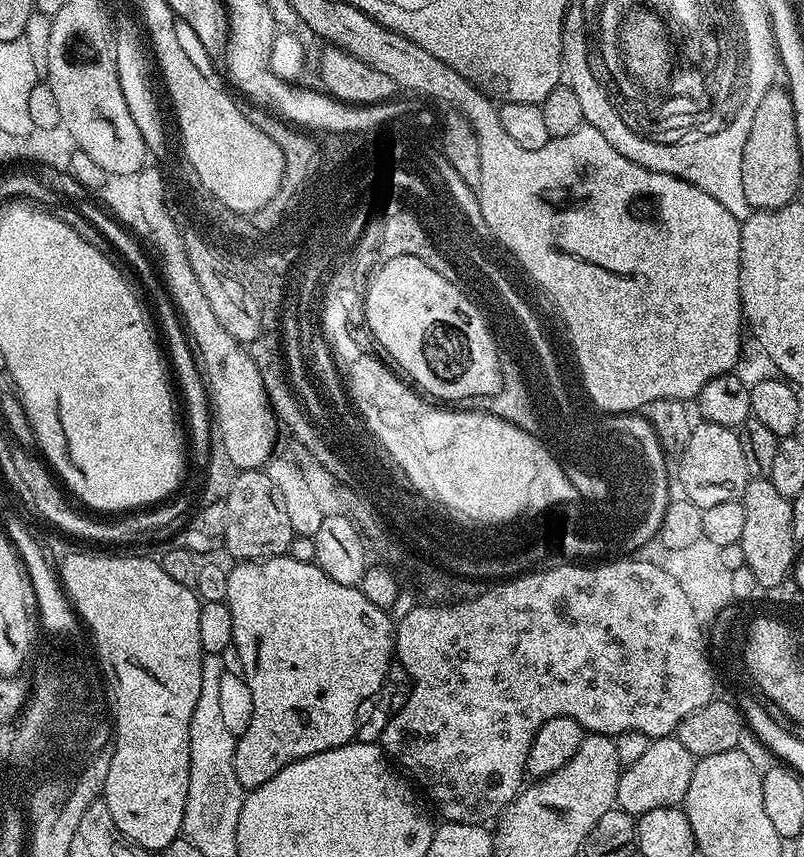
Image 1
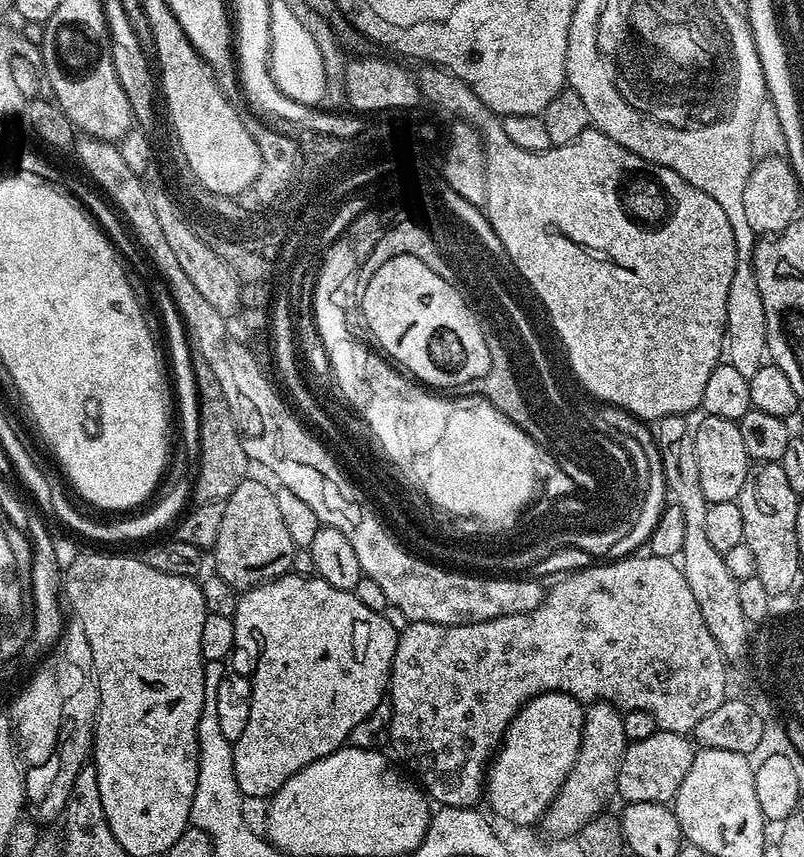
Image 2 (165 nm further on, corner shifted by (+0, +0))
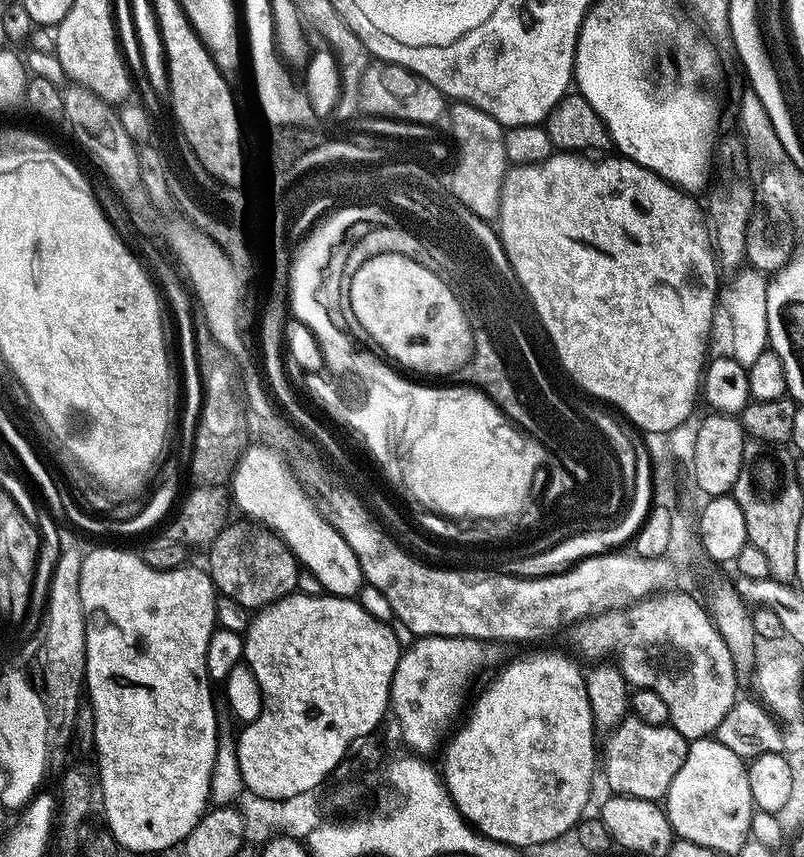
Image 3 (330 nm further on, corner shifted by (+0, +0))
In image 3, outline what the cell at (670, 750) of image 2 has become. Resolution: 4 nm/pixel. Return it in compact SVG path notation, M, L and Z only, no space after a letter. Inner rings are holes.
M629 715L607 737L608 745L602 748L602 776L608 779L608 792L617 796L633 796L643 800L663 801L670 790L670 782L674 782L674 774L682 770L682 762L686 762L689 741L678 730L668 724L647 725L635 715Z

